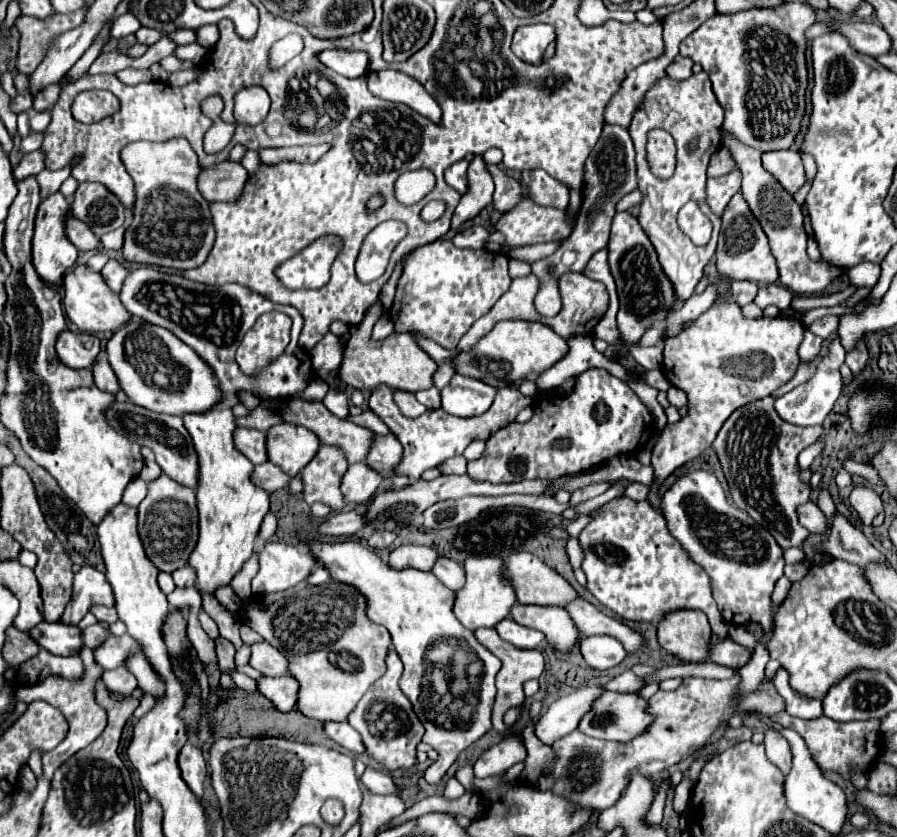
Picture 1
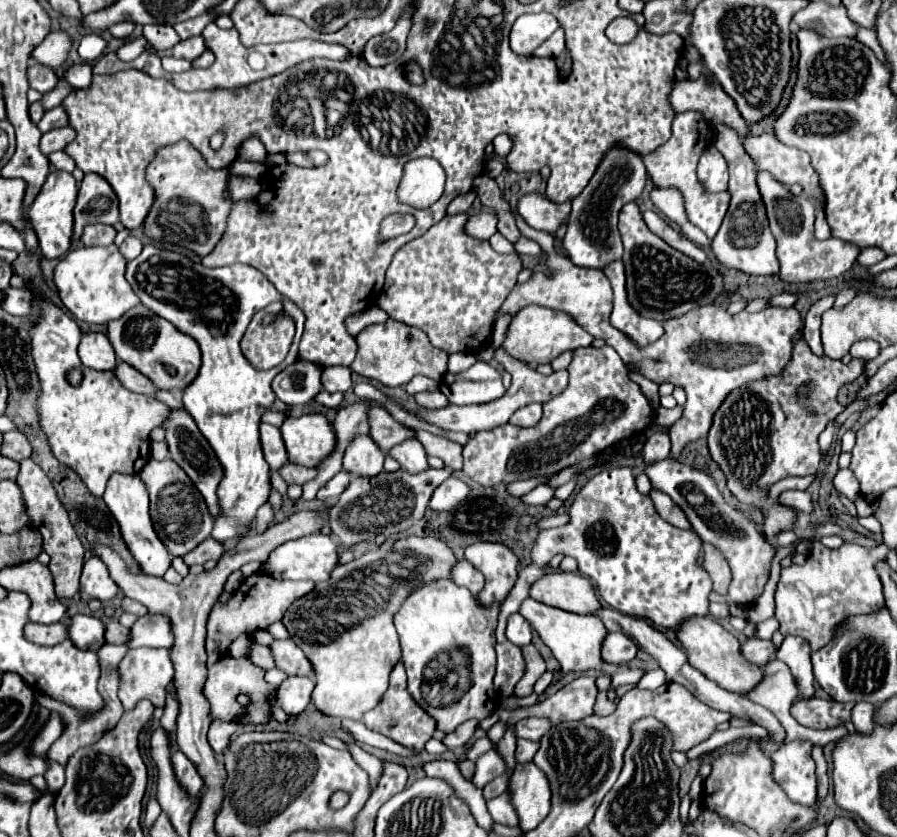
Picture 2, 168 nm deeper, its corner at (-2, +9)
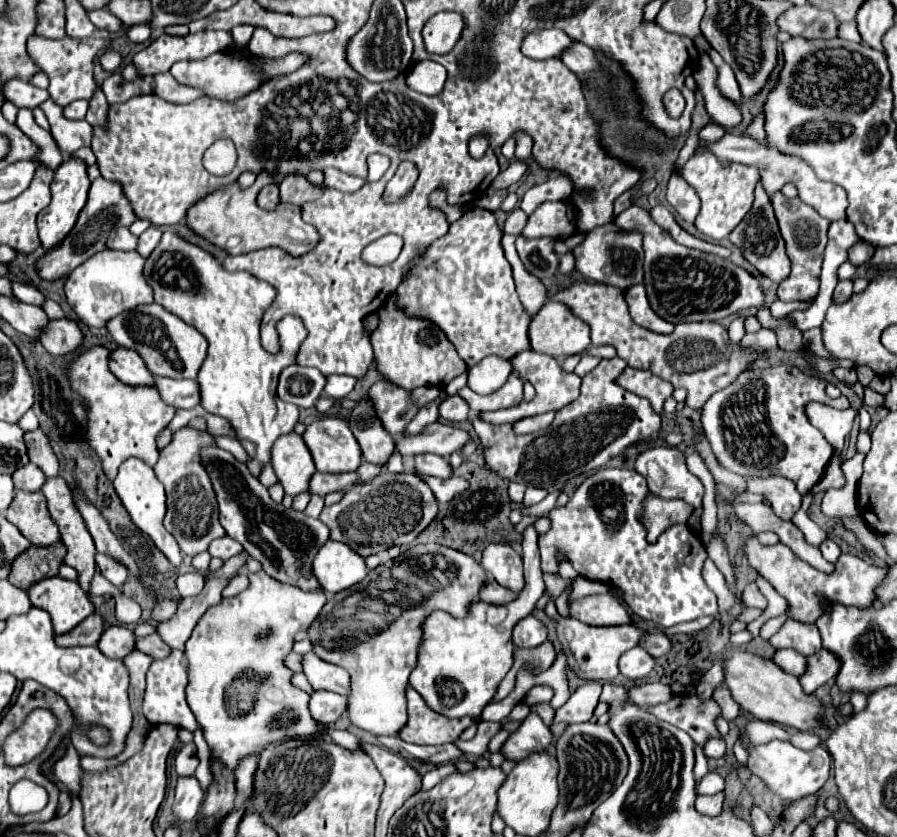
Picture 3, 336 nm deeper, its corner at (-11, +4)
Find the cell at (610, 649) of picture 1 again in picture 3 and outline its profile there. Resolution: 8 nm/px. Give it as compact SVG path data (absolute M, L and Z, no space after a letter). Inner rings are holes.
M642 646L628 650L620 658L620 672L630 680L646 678L652 672L652 668L654 668L654 658L650 658L650 654L642 650Z

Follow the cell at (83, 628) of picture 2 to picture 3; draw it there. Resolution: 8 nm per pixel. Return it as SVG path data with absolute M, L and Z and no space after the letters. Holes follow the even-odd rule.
M110 626L100 642L98 642L98 648L100 652L104 652L104 656L108 658L126 658L126 654L130 654L134 650L134 630L128 628L128 626Z

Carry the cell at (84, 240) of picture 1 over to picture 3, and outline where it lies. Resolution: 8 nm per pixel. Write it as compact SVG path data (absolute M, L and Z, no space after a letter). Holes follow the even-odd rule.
M118 228L108 238L108 248L112 250L136 250L138 238L128 228Z

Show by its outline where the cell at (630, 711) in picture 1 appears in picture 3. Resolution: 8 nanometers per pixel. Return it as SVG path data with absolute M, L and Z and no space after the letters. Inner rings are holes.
M586 682L582 684L572 696L570 700L556 710L556 722L568 722L568 724L578 724L578 722L586 722L592 718L594 708L598 704L602 692L602 684L598 682Z

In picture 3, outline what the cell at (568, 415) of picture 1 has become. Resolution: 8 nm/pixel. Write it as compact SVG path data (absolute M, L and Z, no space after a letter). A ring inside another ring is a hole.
M618 356L612 360L602 360L590 374L582 378L580 396L558 410L550 428L534 434L518 436L512 432L510 424L494 426L474 416L470 422L480 442L486 446L486 466L510 482L548 490L578 474L606 466L630 444L656 434L660 430L660 416L652 410L650 402L614 382L624 368L626 362Z

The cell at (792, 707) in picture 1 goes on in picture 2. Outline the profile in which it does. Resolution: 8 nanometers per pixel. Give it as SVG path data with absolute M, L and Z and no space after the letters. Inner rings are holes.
M785 637L783 645L777 651L777 659L789 665L793 679L799 689L799 699L811 699L815 697L813 687L813 669L811 669L811 651L809 645L799 637Z

